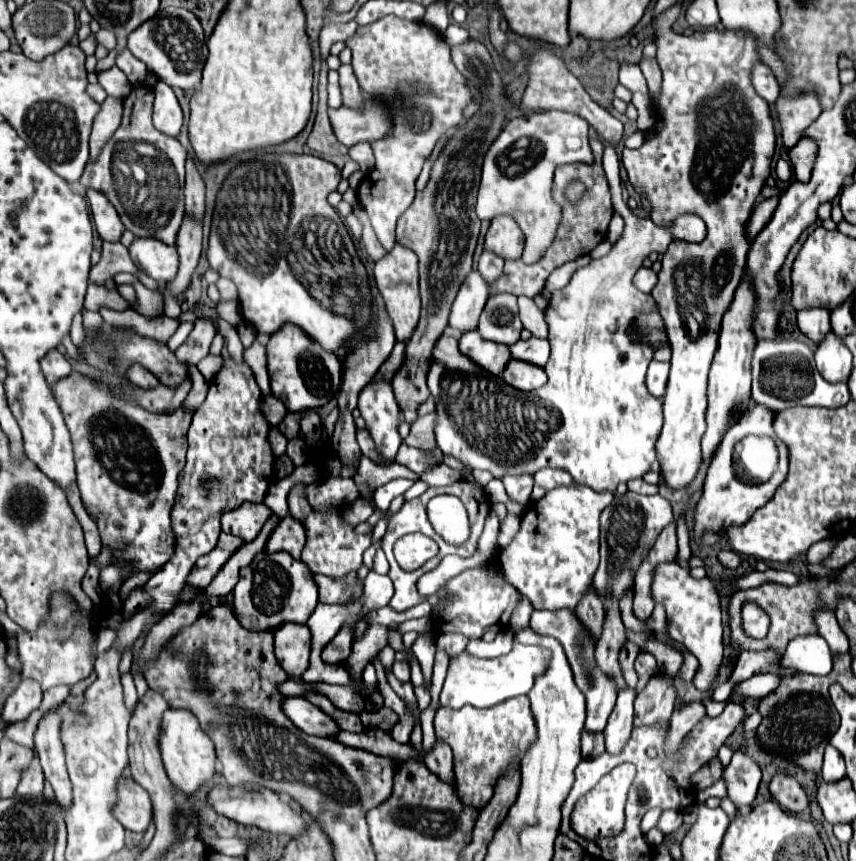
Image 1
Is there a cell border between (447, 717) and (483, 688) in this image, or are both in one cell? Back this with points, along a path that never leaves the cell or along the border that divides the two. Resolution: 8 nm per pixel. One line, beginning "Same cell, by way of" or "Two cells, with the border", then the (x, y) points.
Two cells, with the border (441, 705), (455, 709), (460, 709), (467, 705), (486, 709), (496, 704), (504, 703), (504, 700), (528, 695)

